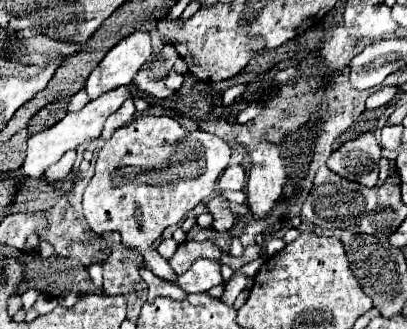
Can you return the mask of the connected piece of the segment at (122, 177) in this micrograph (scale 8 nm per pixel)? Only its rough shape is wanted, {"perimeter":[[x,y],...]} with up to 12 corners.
{"perimeter":[[136,117],[98,151],[82,205],[150,271],[150,245],[230,163],[224,139]]}

